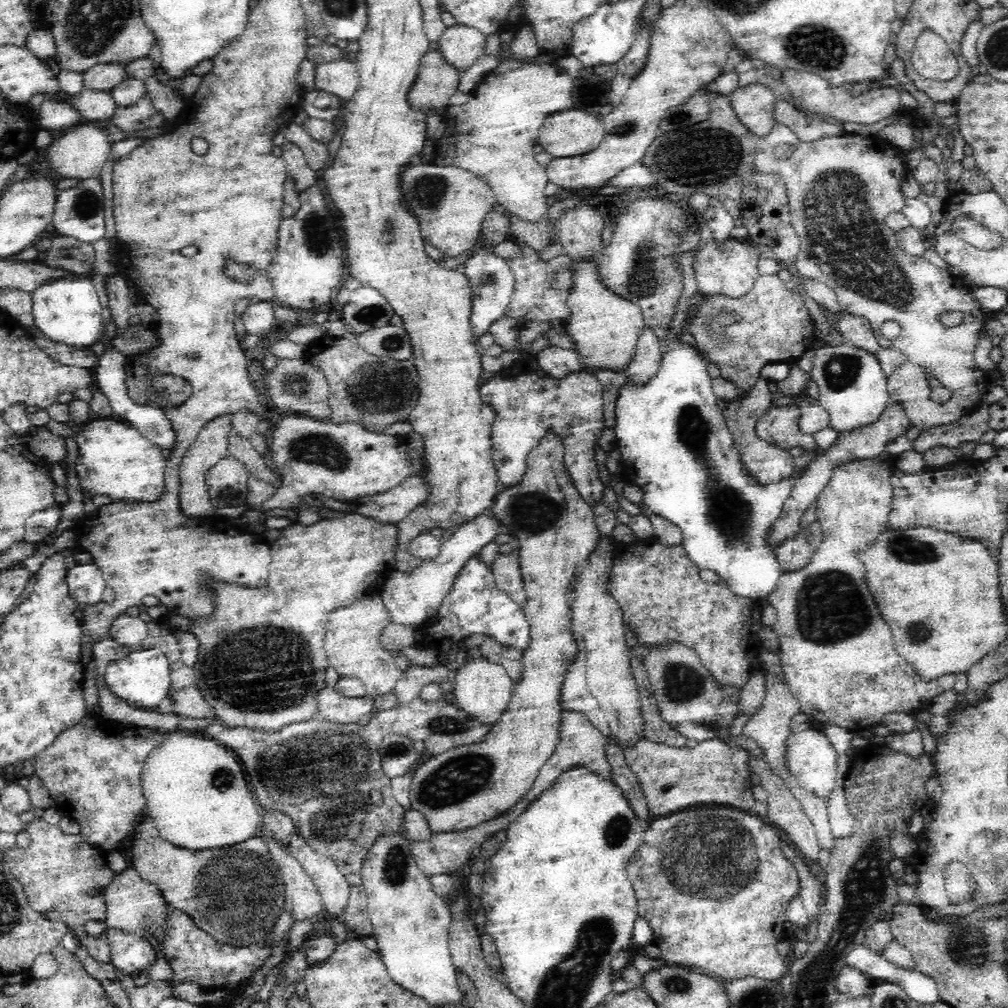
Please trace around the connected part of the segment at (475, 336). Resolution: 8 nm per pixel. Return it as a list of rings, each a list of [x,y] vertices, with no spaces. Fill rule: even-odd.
[[[485,242],[483,248],[465,262],[465,273],[472,287],[472,302],[468,324],[473,344],[480,342],[480,338],[484,334],[488,334],[490,325],[494,320],[504,315],[504,309],[507,307],[513,293],[514,275],[503,258],[489,252],[490,247],[491,245]]]

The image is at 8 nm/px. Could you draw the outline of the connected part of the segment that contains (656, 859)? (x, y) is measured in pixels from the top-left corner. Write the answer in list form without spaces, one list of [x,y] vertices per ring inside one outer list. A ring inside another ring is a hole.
[[[726,806],[686,808],[661,816],[661,818],[656,818],[654,822],[650,822],[649,826],[645,828],[642,842],[630,857],[627,873],[635,890],[637,913],[650,921],[650,925],[654,929],[651,941],[660,946],[661,954],[659,958],[665,960],[666,965],[678,965],[706,971],[706,973],[718,975],[718,977],[727,981],[735,978],[744,978],[745,976],[778,980],[788,970],[786,969],[786,957],[778,954],[776,946],[782,939],[783,924],[787,920],[786,911],[788,905],[793,902],[794,898],[798,898],[798,894],[802,892],[802,880],[800,880],[800,873],[794,866],[794,862],[788,856],[784,856],[784,852],[780,849],[781,834],[779,828],[766,824],[761,816],[756,816],[751,810],[744,811]]]

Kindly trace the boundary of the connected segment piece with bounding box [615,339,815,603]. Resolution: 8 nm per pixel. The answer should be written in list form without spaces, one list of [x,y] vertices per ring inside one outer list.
[[[675,339],[670,345],[669,354],[662,358],[658,372],[654,375],[654,378],[651,378],[648,386],[644,386],[644,388],[634,388],[631,384],[627,384],[627,382],[622,386],[615,406],[615,446],[620,450],[623,460],[630,462],[630,464],[634,466],[634,472],[636,474],[635,484],[639,485],[642,489],[642,502],[644,506],[682,527],[682,531],[684,531],[683,546],[686,547],[690,559],[694,560],[701,570],[704,570],[704,568],[714,570],[725,581],[725,585],[738,594],[739,597],[750,598],[759,603],[776,589],[779,579],[783,574],[780,570],[780,565],[778,565],[778,561],[776,561],[774,557],[773,548],[766,547],[763,534],[765,530],[771,526],[778,514],[780,514],[784,501],[792,492],[800,476],[802,476],[802,472],[804,472],[810,462],[814,460],[815,451],[807,448],[800,450],[800,452],[794,456],[794,466],[792,466],[790,472],[782,475],[778,482],[766,485],[758,484],[744,468],[740,453],[736,448],[732,436],[732,431],[730,431],[728,423],[723,417],[722,409],[716,405],[716,394],[712,392],[711,378],[708,376],[706,369],[708,364],[702,360],[702,357],[696,353],[696,350],[694,350],[690,344],[680,343],[678,339]]]

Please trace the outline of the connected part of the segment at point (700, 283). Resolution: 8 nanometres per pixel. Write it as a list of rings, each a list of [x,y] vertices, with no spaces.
[[[716,235],[710,240],[700,241],[690,252],[690,266],[694,270],[694,282],[697,292],[707,294],[727,294],[732,297],[741,297],[752,290],[760,276],[760,260],[762,254],[758,246],[749,239],[728,237],[718,239]]]

